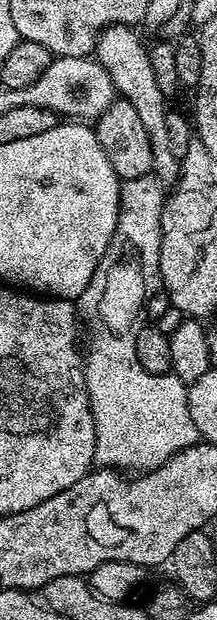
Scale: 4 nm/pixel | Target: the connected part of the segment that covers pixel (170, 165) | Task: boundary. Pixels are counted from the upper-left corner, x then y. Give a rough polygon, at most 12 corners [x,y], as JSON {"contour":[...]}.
{"contour":[[131,26],[100,33],[96,62],[134,105],[154,153],[152,174],[180,178],[164,91]]}

